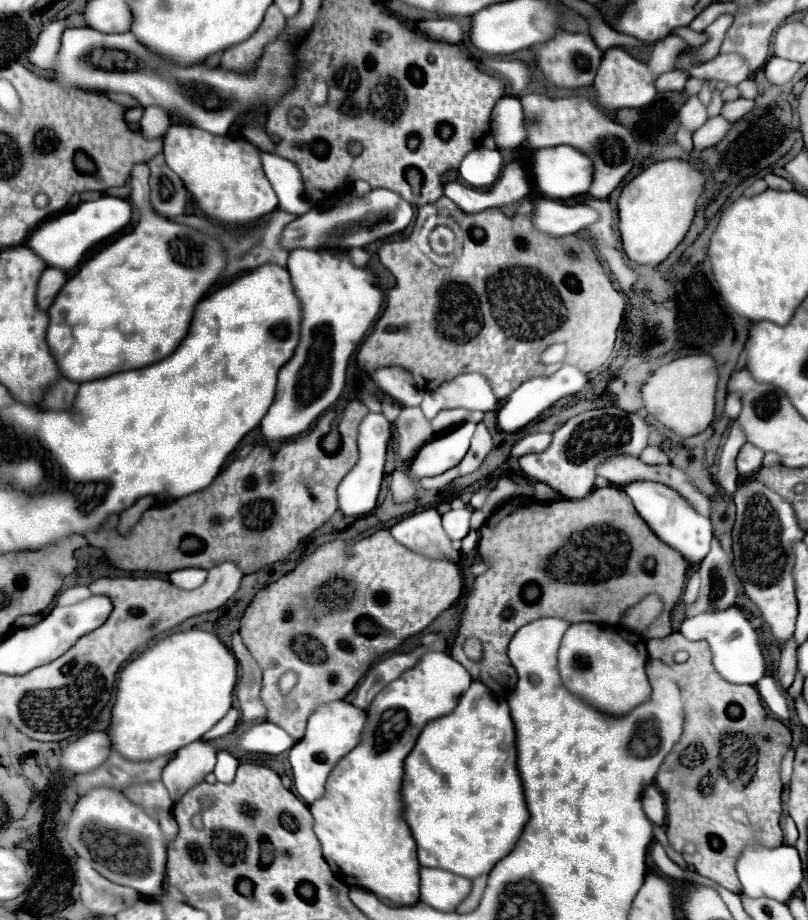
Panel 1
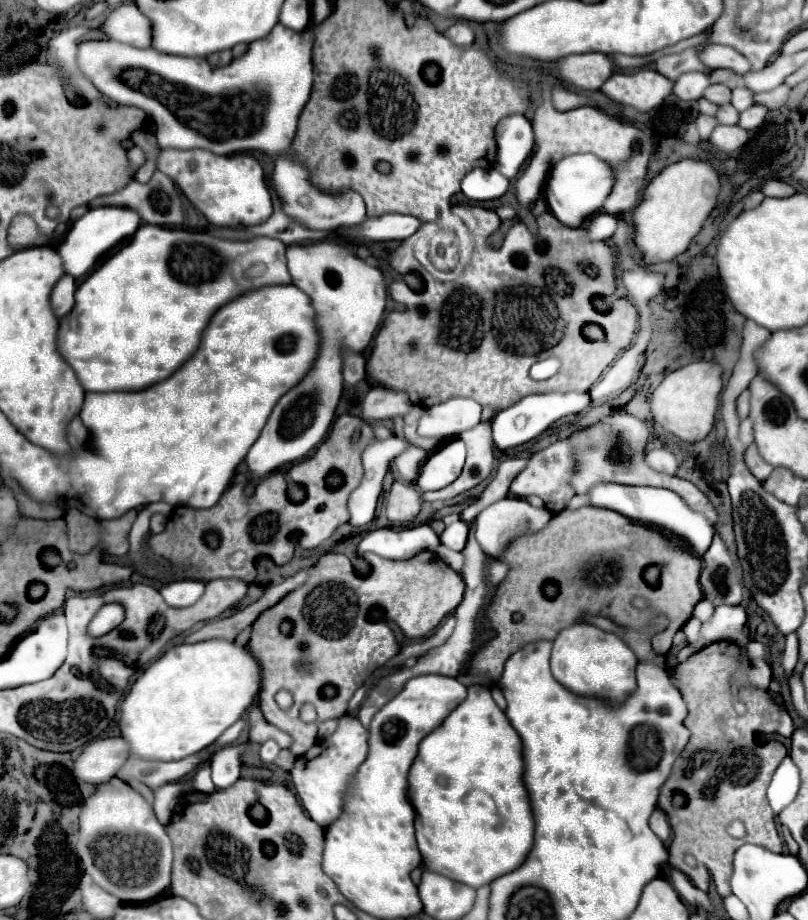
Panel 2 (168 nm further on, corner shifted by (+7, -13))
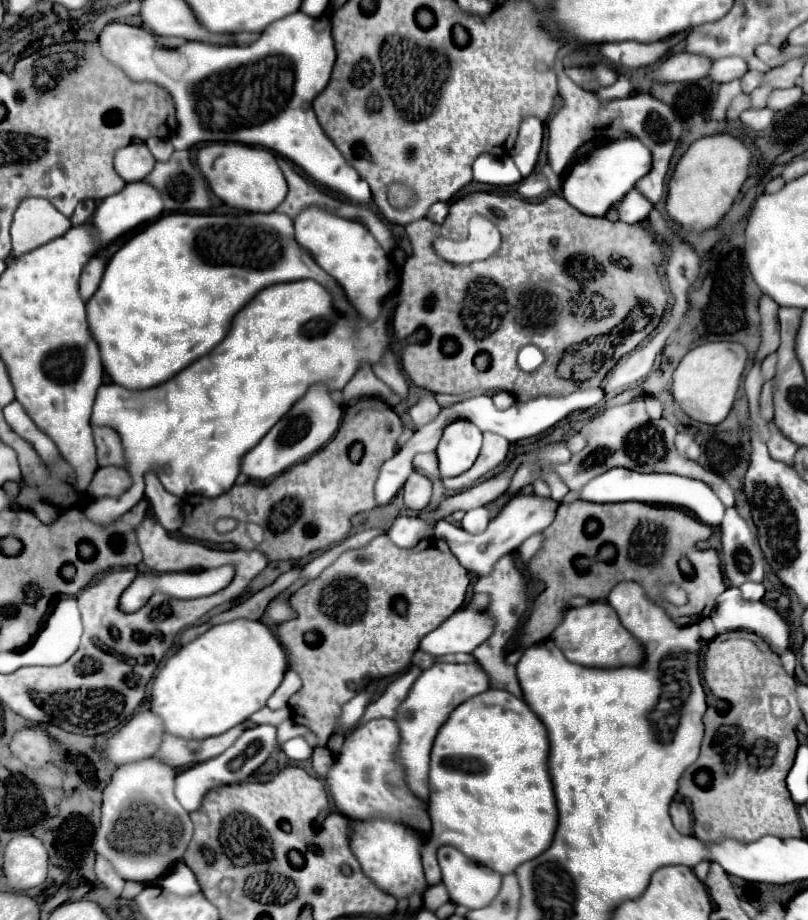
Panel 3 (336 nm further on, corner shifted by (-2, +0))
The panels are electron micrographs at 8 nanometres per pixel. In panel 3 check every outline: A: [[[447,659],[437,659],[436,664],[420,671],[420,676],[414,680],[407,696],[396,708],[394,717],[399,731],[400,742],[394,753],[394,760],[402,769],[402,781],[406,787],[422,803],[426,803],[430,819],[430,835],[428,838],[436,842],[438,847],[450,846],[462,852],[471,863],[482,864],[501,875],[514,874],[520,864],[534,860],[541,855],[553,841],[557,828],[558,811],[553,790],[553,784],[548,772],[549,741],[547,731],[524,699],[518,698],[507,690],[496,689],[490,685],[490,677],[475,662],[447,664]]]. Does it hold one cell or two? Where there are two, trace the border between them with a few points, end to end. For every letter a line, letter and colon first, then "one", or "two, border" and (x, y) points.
A: two, border (491, 686), (463, 701), (438, 728), (429, 752), (427, 772), (429, 793), (426, 803)

